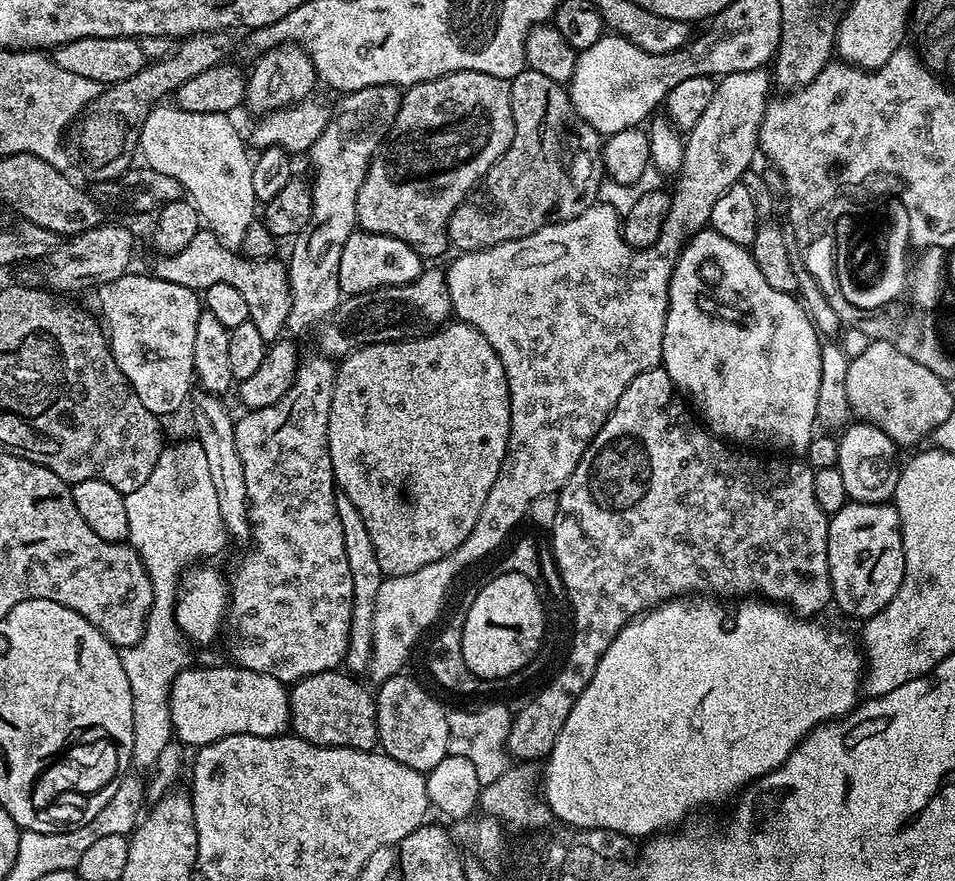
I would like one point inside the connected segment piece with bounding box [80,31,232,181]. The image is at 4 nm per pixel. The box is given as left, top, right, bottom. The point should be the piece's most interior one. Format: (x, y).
(109, 138)

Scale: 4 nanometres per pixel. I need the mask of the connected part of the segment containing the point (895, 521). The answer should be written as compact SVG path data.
M849 502L837 512L831 513L828 521L828 569L832 583L832 598L835 607L840 607L848 616L857 616L860 622L881 612L898 594L904 573L904 543L900 533L898 510L891 503L858 504Z

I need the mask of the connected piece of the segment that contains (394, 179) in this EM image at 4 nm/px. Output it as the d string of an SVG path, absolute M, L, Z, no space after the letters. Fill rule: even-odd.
M452 72L449 76L439 76L433 80L424 80L421 84L413 84L407 89L408 92L399 97L396 116L392 119L392 126L388 129L388 135L383 144L376 150L373 156L368 173L366 174L362 186L358 190L358 202L356 203L356 223L363 231L377 232L383 236L393 236L402 242L406 242L417 252L421 258L428 256L440 256L444 251L449 251L450 241L448 238L448 223L454 214L454 210L468 197L468 193L479 185L480 181L506 154L506 150L512 145L514 138L514 114L512 113L512 99L509 81L502 78L494 78L494 74L482 74L481 72Z

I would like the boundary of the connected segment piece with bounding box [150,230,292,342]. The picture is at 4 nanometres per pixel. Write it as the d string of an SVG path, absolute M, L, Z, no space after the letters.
M201 230L194 238L190 238L187 246L182 246L182 250L159 255L150 272L162 282L174 282L174 286L186 286L193 290L203 290L218 282L234 286L234 290L240 291L242 298L246 298L248 318L254 322L254 326L258 326L262 338L275 342L281 339L288 323L288 314L292 309L292 295L285 261L236 255L240 254L222 244L212 232Z

